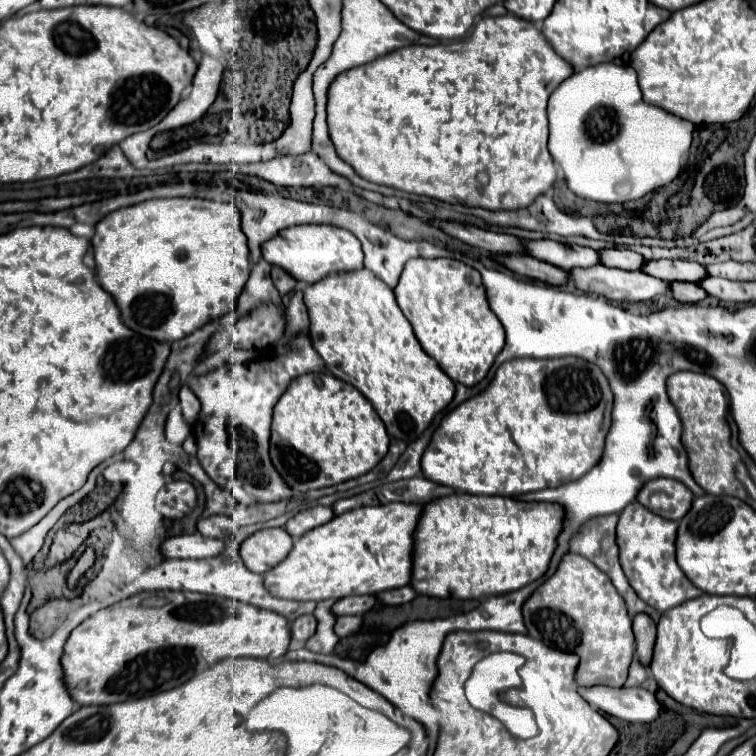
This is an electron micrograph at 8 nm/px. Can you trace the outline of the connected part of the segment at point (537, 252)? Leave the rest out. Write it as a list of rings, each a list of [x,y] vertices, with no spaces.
[[[525,240],[527,242],[527,254],[549,262],[553,266],[559,266],[563,270],[573,268],[591,268],[601,264],[599,252],[593,248],[581,248],[581,246],[567,246],[553,240]]]

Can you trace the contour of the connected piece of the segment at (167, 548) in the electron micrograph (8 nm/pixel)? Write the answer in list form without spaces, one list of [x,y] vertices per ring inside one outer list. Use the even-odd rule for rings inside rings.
[[[199,532],[195,534],[183,534],[183,536],[173,536],[167,538],[161,544],[161,552],[165,558],[213,558],[223,552],[227,544],[225,540],[215,540],[215,538],[205,538]]]

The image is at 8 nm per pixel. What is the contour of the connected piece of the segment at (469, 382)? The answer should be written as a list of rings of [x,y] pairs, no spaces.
[[[411,258],[403,268],[399,284],[395,286],[395,298],[397,298],[401,312],[413,326],[413,332],[415,332],[417,340],[421,342],[423,350],[431,358],[437,360],[437,364],[443,368],[443,372],[453,382],[459,382],[465,386],[475,386],[477,382],[481,382],[487,376],[489,368],[493,366],[495,356],[503,350],[505,330],[503,330],[501,322],[497,320],[497,316],[489,308],[485,286],[481,282],[481,274],[475,268],[471,268],[459,260],[451,260],[451,258],[433,258],[433,260]]]

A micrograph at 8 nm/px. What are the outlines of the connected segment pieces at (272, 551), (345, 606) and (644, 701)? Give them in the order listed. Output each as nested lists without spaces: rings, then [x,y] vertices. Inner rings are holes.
[[[267,528],[249,536],[241,546],[245,566],[257,574],[265,574],[277,566],[293,548],[293,538],[283,528]]]
[[[349,596],[349,598],[341,598],[335,606],[333,612],[335,616],[345,616],[345,614],[365,614],[367,610],[371,610],[377,602],[377,596]]]
[[[591,686],[577,692],[595,708],[625,722],[653,722],[659,716],[661,704],[655,694],[645,688],[611,688]]]

